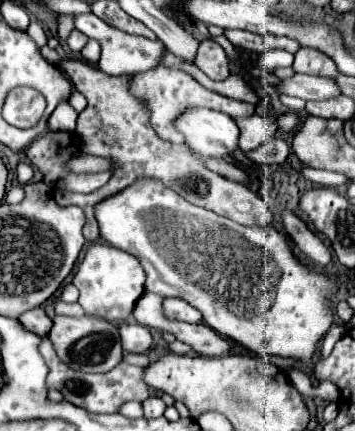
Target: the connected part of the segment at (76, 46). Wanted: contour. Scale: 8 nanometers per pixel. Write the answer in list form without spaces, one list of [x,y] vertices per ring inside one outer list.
[[[71,31],[69,39],[67,39],[67,45],[71,47],[71,51],[81,51],[85,47],[85,43],[87,43],[87,35],[83,35],[79,31]]]

